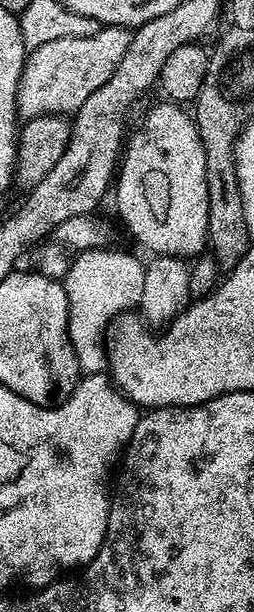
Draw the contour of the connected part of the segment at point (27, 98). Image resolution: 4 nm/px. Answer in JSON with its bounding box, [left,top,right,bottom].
[17,25,133,118]

